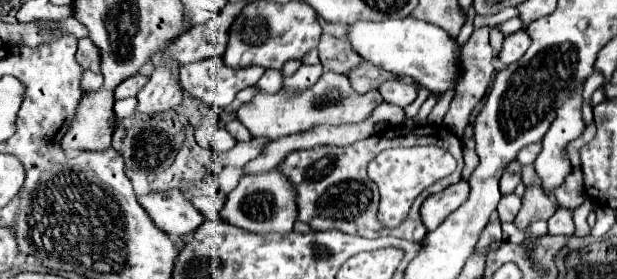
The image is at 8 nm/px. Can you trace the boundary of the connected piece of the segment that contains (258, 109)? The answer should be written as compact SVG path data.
M324 72L314 86L300 92L282 90L276 94L256 94L252 102L246 102L238 108L236 116L250 130L254 138L268 136L270 140L274 140L274 138L282 138L290 134L300 134L322 124L362 122L380 102L382 102L382 96L378 90L358 94L350 86L350 78L346 78L346 74Z

